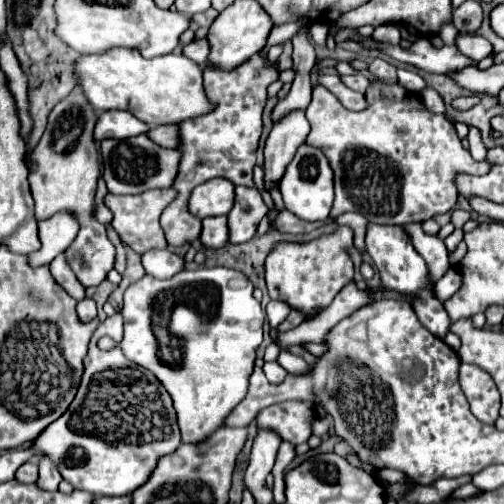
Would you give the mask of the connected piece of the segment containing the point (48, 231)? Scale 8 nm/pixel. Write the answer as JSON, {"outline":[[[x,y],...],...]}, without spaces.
{"outline":[[[58,211],[58,215],[44,219],[42,223],[38,223],[38,227],[40,227],[42,249],[30,255],[30,263],[34,267],[52,263],[52,259],[58,253],[62,253],[62,251],[66,251],[66,247],[70,247],[72,239],[78,233],[78,219],[74,219],[74,215],[70,215],[70,211]]]}

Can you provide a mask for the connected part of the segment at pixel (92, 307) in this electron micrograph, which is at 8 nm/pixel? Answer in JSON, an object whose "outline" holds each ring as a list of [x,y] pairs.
{"outline":[[[88,297],[84,301],[80,301],[76,309],[78,309],[78,317],[80,317],[82,323],[88,323],[88,321],[92,321],[96,317],[96,303],[92,299],[88,299]]]}

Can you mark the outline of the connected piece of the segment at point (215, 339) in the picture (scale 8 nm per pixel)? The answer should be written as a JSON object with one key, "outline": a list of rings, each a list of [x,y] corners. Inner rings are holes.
{"outline":[[[198,267],[190,271],[184,269],[166,281],[144,275],[124,293],[124,307],[120,311],[124,317],[124,339],[120,347],[130,361],[152,371],[170,393],[174,409],[178,413],[182,443],[198,445],[206,441],[216,429],[226,423],[230,411],[246,397],[256,349],[262,343],[262,325],[266,321],[266,313],[262,313],[260,303],[252,297],[252,289],[254,285],[240,271],[228,267]],[[162,323],[168,325],[170,335],[180,339],[182,353],[172,353],[172,359],[164,359],[158,351],[160,343],[156,337],[156,327]]]}

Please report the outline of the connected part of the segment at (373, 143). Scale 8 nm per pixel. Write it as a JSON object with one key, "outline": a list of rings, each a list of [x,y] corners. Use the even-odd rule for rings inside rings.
{"outline":[[[374,59],[368,65],[368,71],[374,75],[374,83],[366,89],[368,109],[356,113],[344,109],[340,99],[330,93],[326,87],[314,87],[312,103],[306,109],[306,119],[310,121],[310,135],[306,143],[318,147],[330,161],[334,171],[334,205],[330,215],[338,217],[348,211],[362,213],[370,223],[378,225],[404,225],[404,223],[422,223],[434,215],[448,213],[456,205],[456,185],[454,179],[460,173],[484,175],[490,171],[486,161],[474,161],[470,151],[462,147],[456,127],[446,119],[446,115],[436,115],[420,105],[424,105],[418,93],[404,89],[396,79],[396,67],[384,59]]]}

